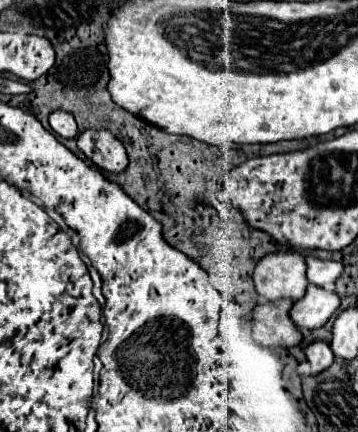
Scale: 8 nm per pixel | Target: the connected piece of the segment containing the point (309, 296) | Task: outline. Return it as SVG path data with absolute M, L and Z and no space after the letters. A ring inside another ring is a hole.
M309 284L305 296L293 304L289 316L297 326L315 330L321 328L337 308L339 308L339 296L335 292Z

